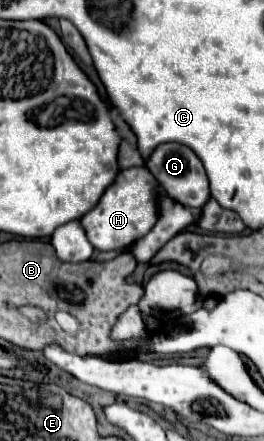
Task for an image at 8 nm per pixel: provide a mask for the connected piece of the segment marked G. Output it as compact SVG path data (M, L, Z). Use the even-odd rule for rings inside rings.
M162 144L154 150L154 154L146 162L146 166L152 172L152 176L160 182L160 186L168 192L168 196L174 198L176 202L180 202L182 206L204 208L204 204L210 200L210 190L208 190L208 180L206 180L204 166L188 146Z

